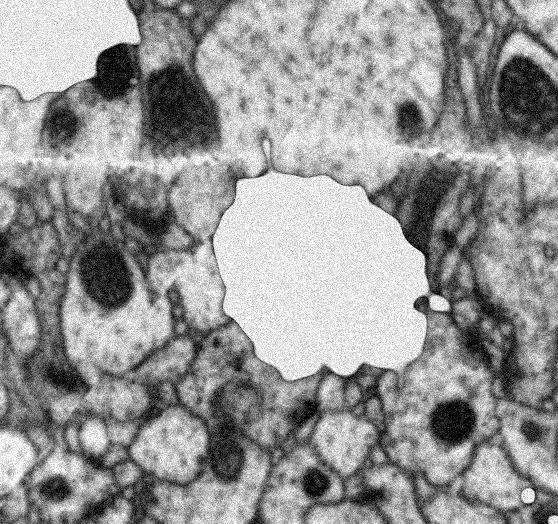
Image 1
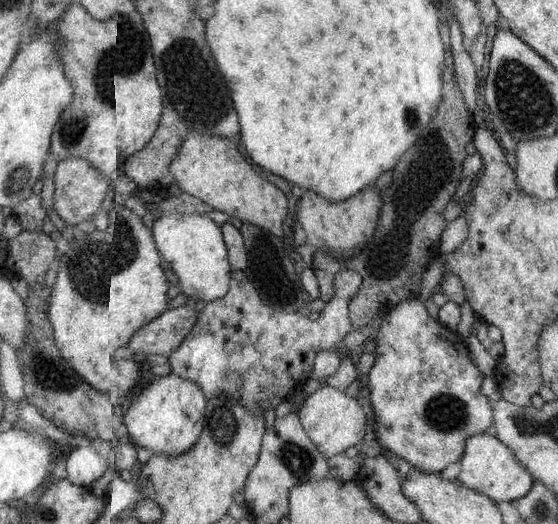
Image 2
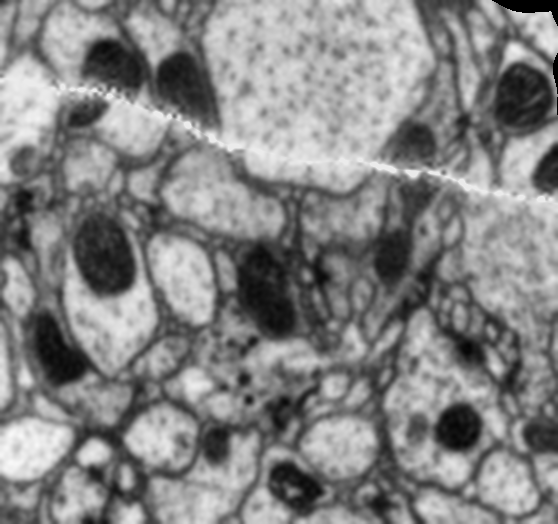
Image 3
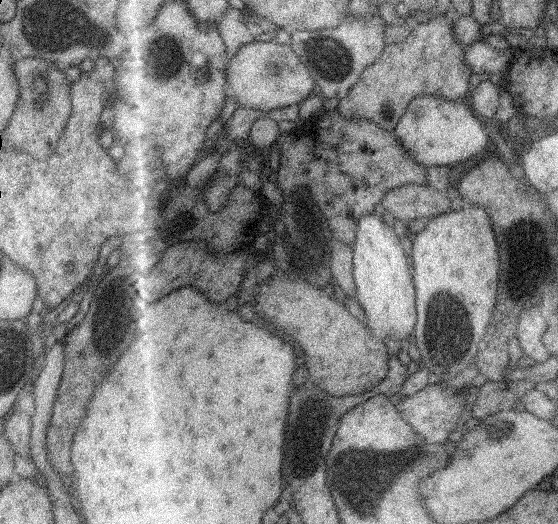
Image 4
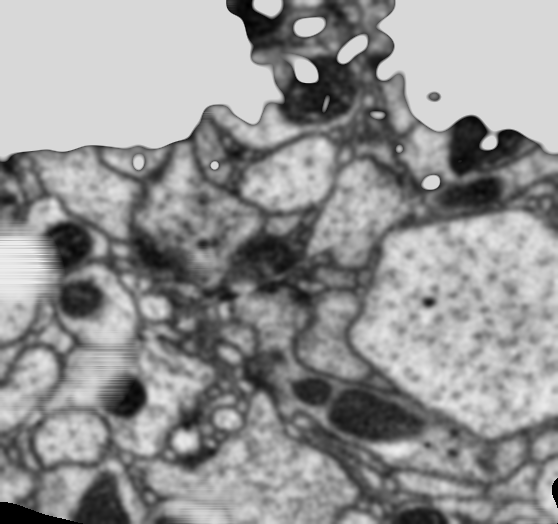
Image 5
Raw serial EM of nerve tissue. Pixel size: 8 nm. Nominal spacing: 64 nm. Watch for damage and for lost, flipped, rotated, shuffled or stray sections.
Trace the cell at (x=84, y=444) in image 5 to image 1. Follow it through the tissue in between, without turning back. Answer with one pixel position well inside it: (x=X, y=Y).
(x=490, y=480)

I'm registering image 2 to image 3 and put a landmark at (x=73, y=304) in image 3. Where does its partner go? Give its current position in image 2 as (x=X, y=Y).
(x=62, y=316)

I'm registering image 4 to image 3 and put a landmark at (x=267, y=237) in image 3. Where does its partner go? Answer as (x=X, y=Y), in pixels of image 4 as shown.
(x=289, y=276)

